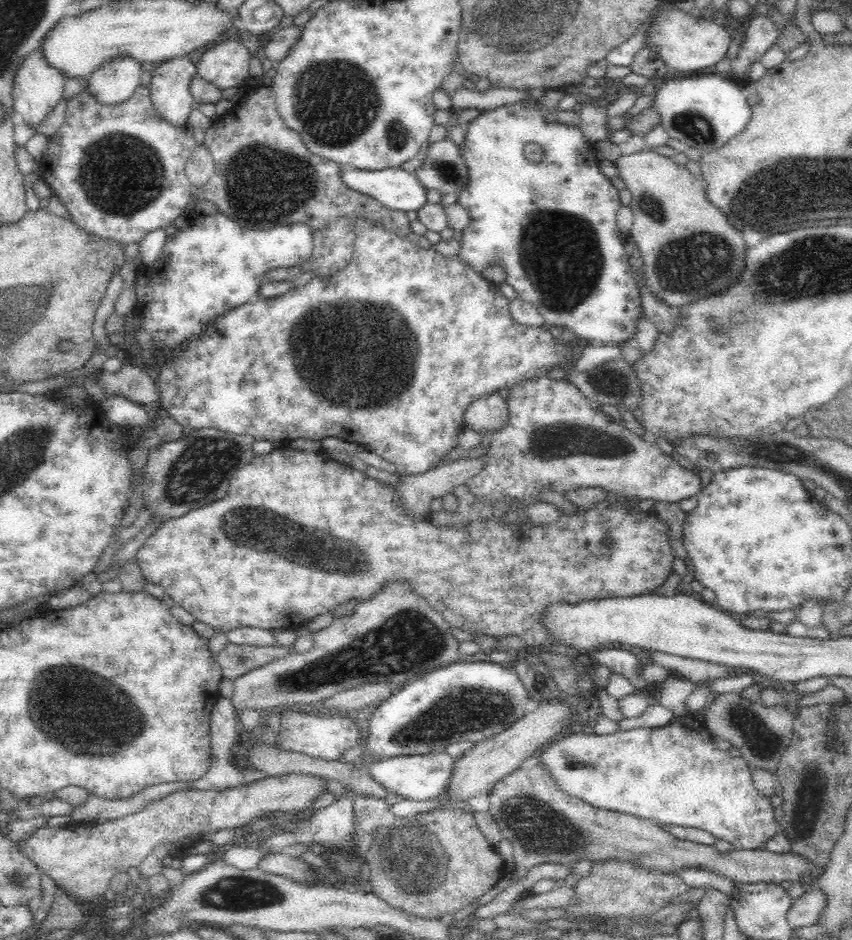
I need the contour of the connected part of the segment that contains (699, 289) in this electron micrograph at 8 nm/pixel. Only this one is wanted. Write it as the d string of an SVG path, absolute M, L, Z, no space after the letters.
M644 148L630 155L622 155L614 166L633 195L629 207L634 214L631 226L632 240L644 255L645 278L656 296L672 306L685 307L702 298L710 298L736 286L746 270L746 242L740 230L736 230L728 215L712 203L707 195L707 185L696 179L685 166L678 166L672 158L665 157L655 149Z

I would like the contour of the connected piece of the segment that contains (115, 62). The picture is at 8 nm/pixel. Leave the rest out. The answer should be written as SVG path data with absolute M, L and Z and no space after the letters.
M127 52L108 56L88 76L88 89L104 103L120 103L134 94L139 86L141 62Z

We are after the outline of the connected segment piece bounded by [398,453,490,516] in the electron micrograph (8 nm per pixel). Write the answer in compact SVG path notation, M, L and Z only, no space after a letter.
M486 453L479 458L458 458L448 464L442 463L432 470L402 478L398 487L403 502L405 506L426 516L430 514L429 505L434 498L448 494L460 484L466 484L489 464L490 459Z

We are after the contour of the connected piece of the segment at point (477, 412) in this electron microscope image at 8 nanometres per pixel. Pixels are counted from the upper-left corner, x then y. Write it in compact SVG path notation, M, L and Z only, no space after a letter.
M498 393L475 400L465 414L467 428L483 436L499 433L499 430L508 426L510 419L509 402Z

